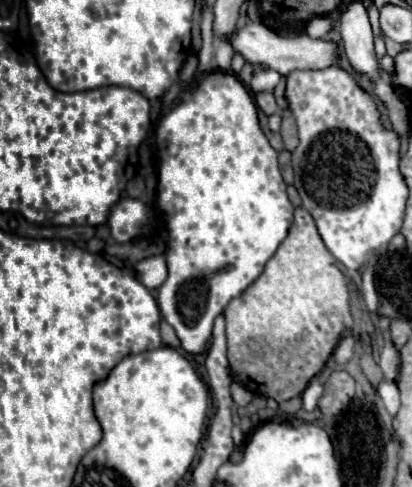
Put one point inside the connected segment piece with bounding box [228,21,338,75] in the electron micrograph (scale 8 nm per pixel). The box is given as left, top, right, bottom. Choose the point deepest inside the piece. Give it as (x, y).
(255, 42)

